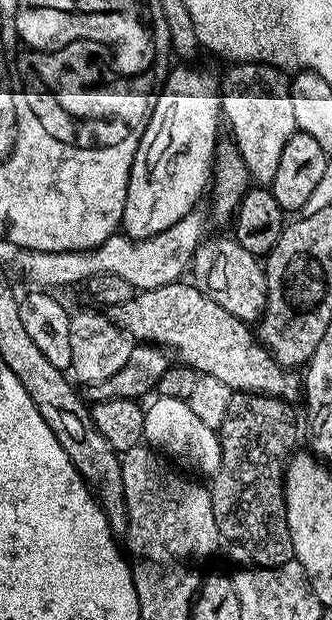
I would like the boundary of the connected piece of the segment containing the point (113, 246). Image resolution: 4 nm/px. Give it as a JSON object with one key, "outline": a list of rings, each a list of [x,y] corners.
{"outline":[[[193,209],[185,217],[163,232],[141,240],[122,234],[112,234],[98,248],[78,252],[34,252],[21,250],[20,267],[23,275],[38,289],[55,289],[74,283],[86,283],[94,275],[118,274],[135,290],[144,292],[154,287],[166,286],[179,280],[191,266],[204,233],[204,215]]]}

